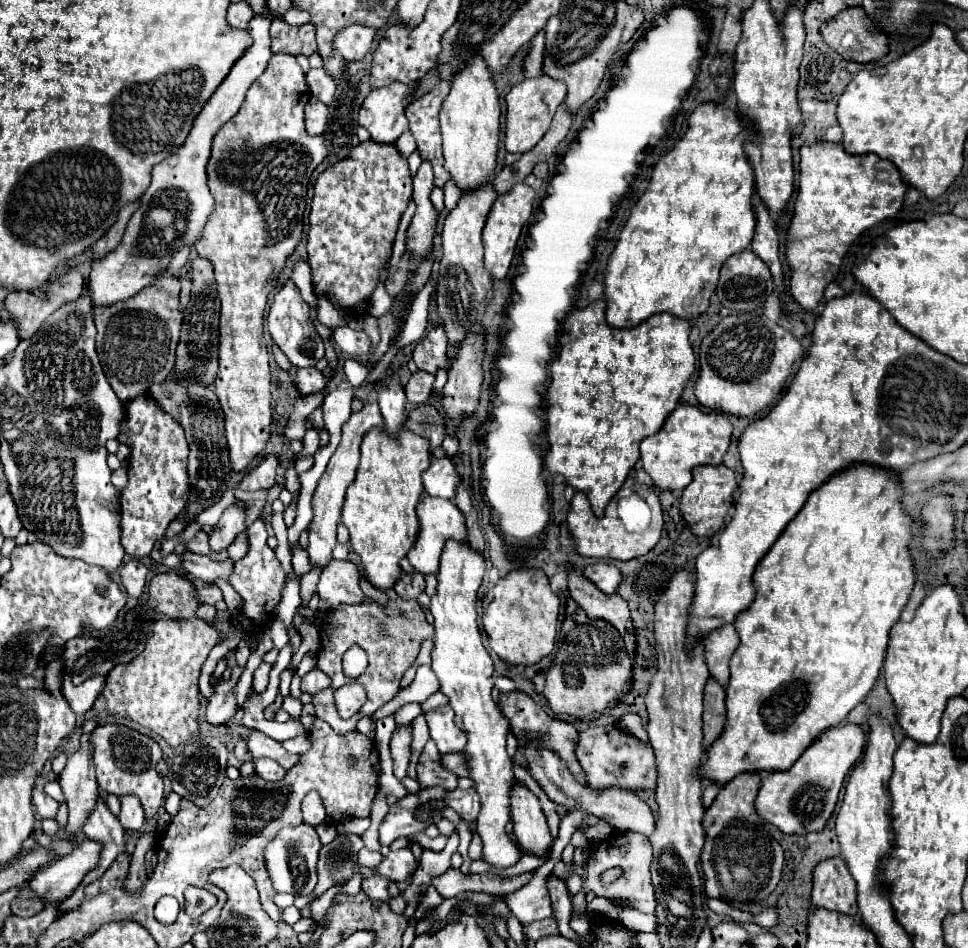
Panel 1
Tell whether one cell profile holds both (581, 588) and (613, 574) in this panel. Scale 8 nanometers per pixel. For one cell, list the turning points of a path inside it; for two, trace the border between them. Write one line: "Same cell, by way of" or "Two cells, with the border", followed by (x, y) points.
Two cells, with the border (582, 574), (603, 593), (613, 594), (617, 592)

